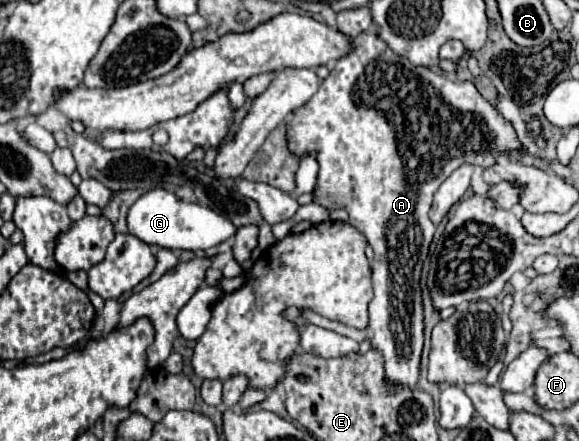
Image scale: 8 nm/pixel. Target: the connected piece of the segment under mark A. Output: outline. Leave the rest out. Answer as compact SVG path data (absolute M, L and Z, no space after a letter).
M364 32L352 40L350 54L346 54L336 62L334 70L330 70L330 74L322 80L318 92L310 98L310 102L294 110L292 118L286 122L286 140L288 150L294 156L306 156L310 152L316 152L320 170L312 192L314 202L324 206L326 210L344 208L350 214L350 224L366 236L366 240L374 250L372 260L374 298L368 306L370 322L364 330L334 324L310 310L300 312L298 308L286 310L286 318L290 318L292 322L296 320L298 324L304 326L314 324L334 330L342 336L356 340L358 344L368 340L372 350L378 350L382 354L386 384L408 386L410 390L416 390L420 376L420 354L424 346L424 310L422 310L420 280L422 280L422 266L428 256L428 248L436 230L436 226L426 226L432 196L438 190L438 186L462 164L490 168L494 166L498 156L510 150L524 152L512 122L508 122L488 100L484 100L472 82L452 82L444 76L434 74L424 66L412 66L406 58L394 54L386 46L386 42L382 42L376 34Z

